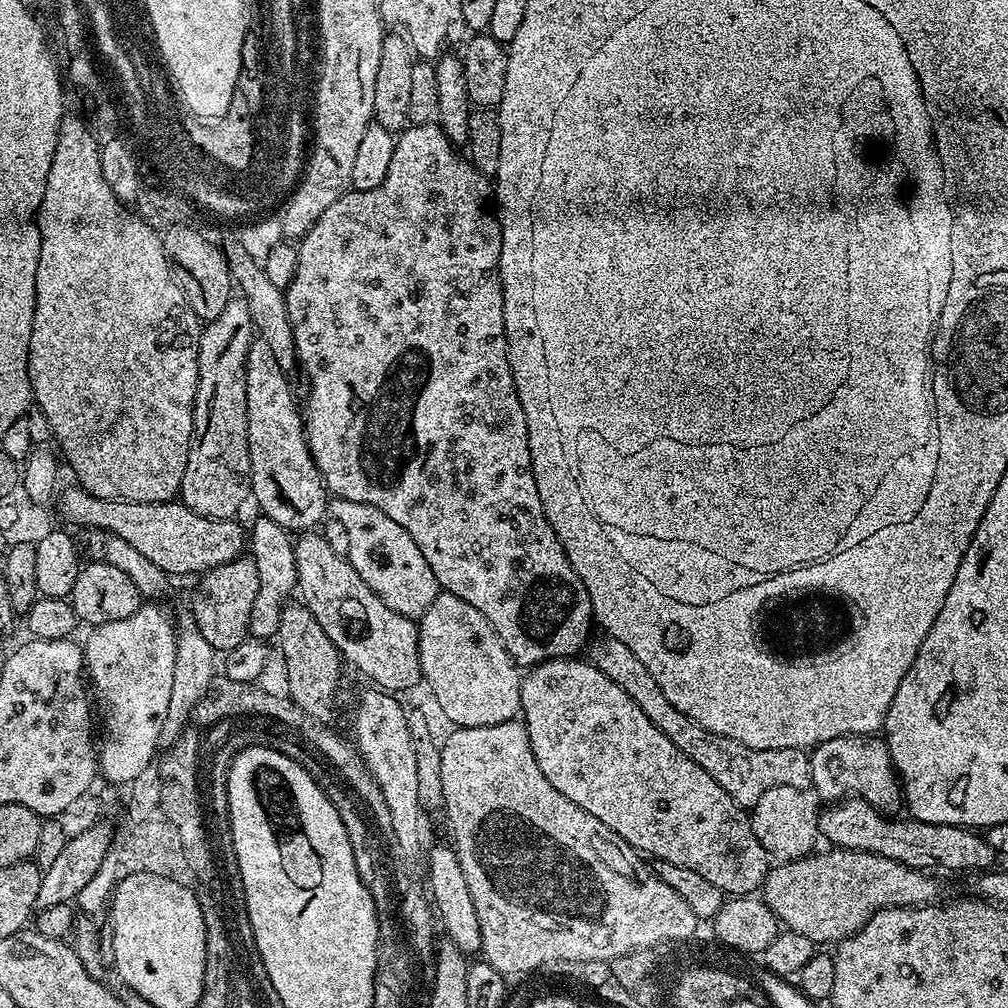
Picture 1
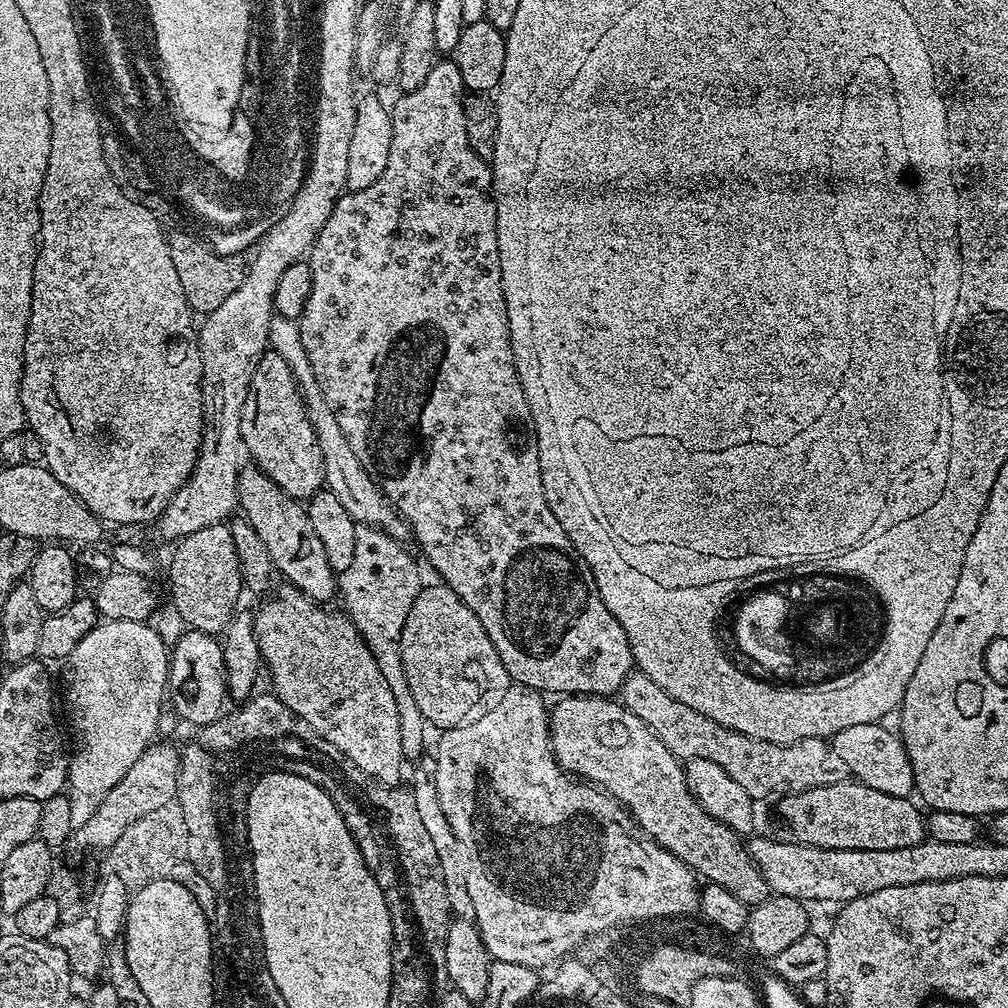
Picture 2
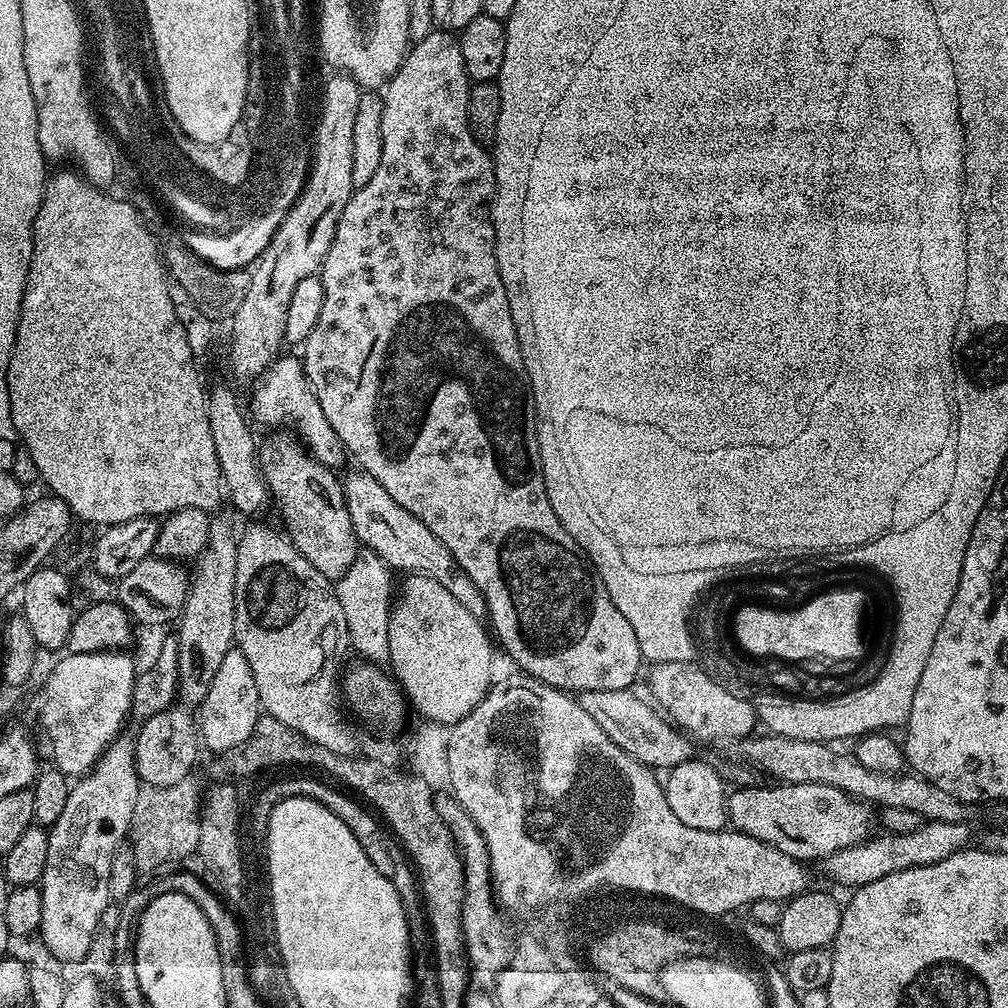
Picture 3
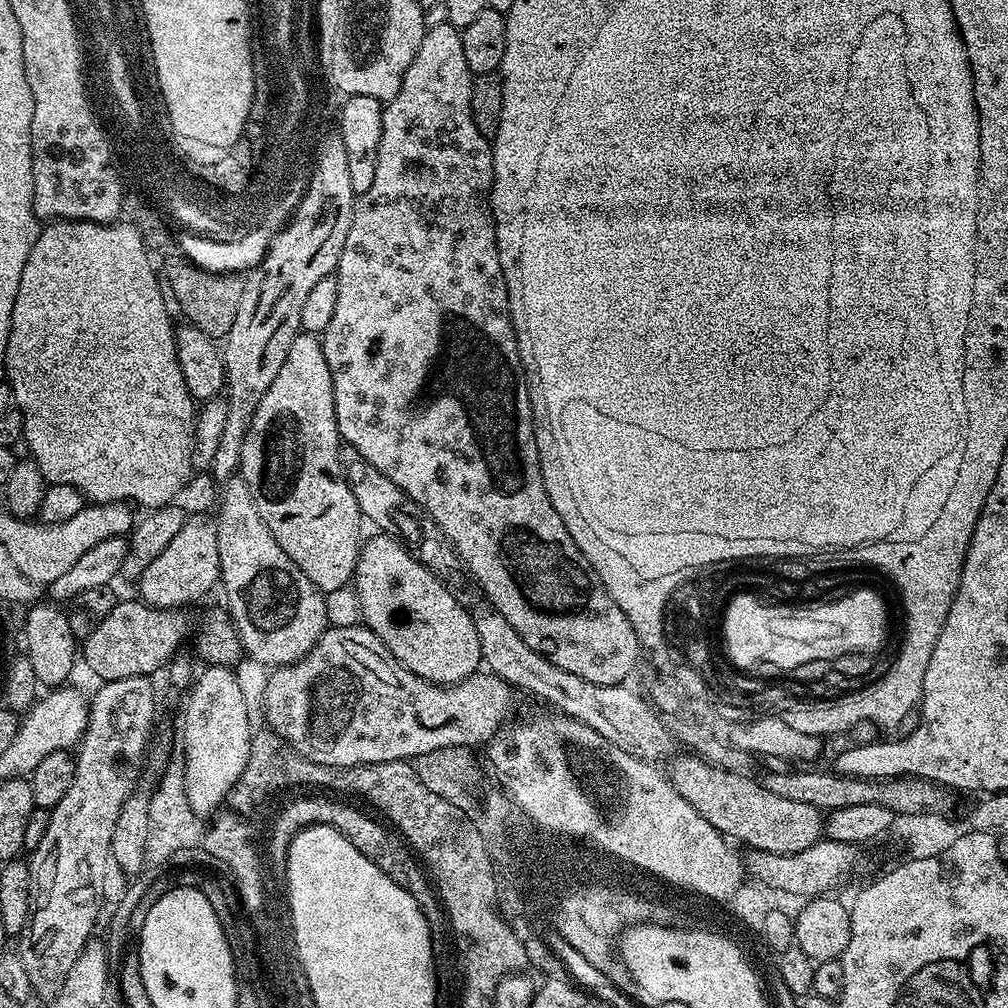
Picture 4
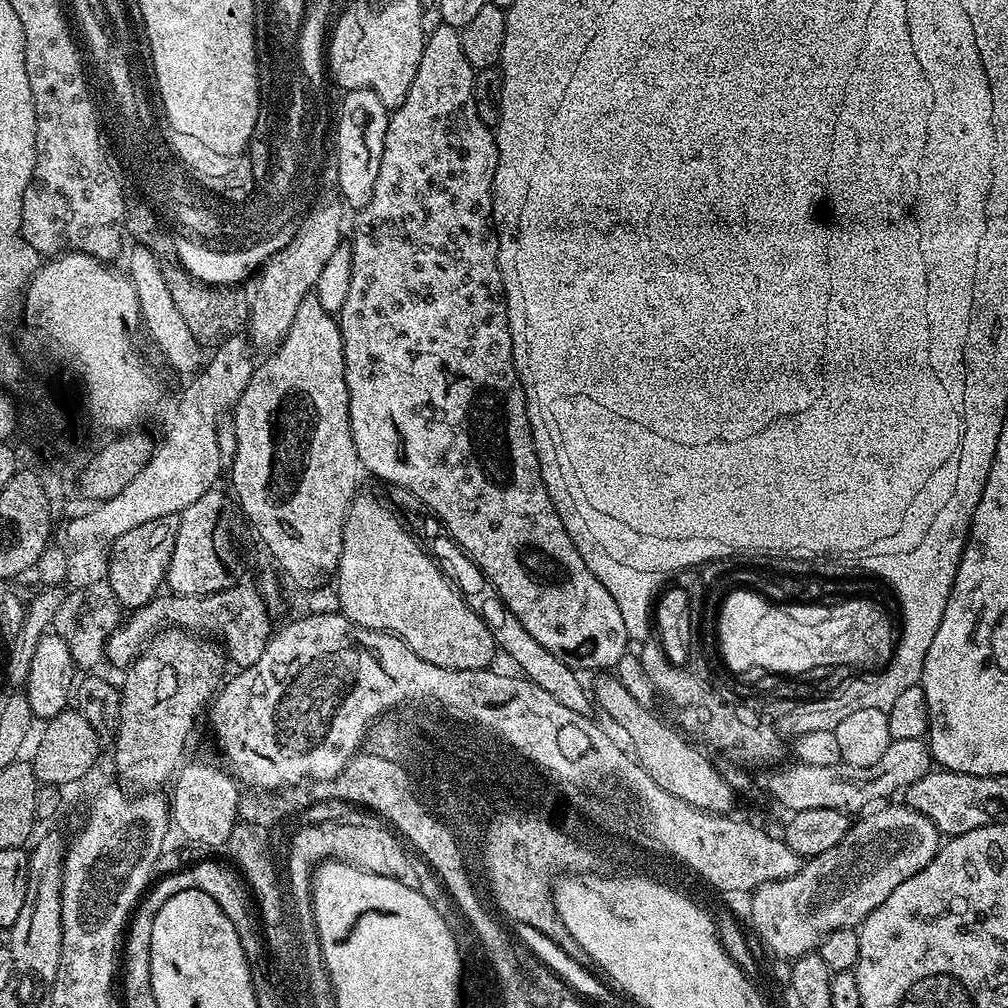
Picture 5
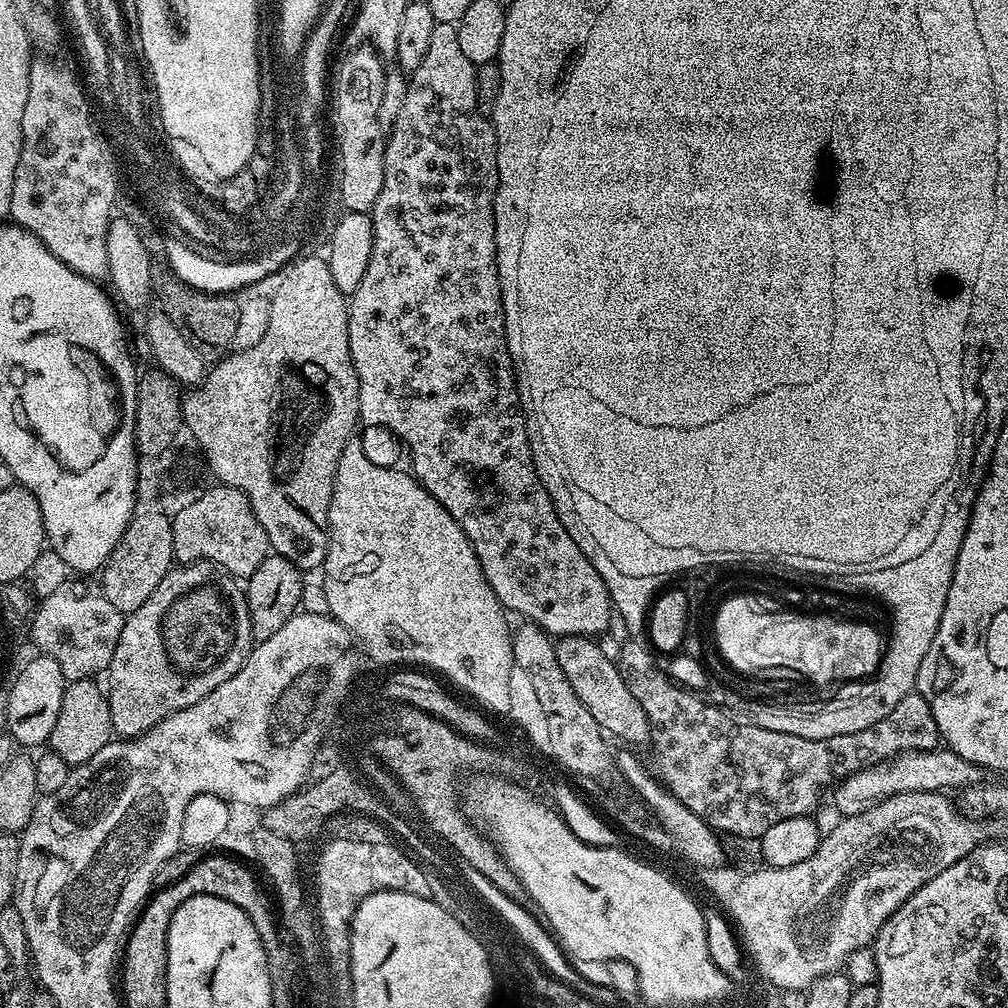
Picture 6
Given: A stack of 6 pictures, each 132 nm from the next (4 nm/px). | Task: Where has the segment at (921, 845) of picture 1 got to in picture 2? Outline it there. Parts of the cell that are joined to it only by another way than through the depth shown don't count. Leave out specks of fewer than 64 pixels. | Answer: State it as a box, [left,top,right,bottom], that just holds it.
[779,778,926,850]

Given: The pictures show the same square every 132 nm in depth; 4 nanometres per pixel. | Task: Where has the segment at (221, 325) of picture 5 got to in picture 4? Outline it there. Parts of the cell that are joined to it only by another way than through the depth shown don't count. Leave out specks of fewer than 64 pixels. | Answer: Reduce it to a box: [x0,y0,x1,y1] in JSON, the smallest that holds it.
[162,255,245,338]

